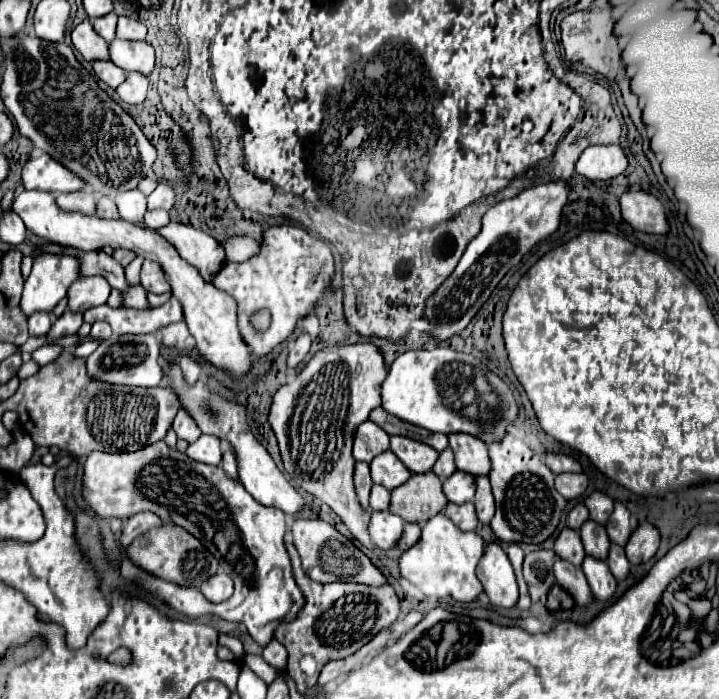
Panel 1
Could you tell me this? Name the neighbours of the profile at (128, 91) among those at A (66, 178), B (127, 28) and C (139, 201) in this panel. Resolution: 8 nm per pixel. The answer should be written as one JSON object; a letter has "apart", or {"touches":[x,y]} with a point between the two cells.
{"A":"apart","B":"apart","C":"apart"}

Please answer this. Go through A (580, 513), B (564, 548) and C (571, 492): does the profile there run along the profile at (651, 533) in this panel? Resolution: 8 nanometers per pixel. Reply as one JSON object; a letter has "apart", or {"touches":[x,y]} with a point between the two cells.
{"A":"apart","B":"apart","C":"apart"}

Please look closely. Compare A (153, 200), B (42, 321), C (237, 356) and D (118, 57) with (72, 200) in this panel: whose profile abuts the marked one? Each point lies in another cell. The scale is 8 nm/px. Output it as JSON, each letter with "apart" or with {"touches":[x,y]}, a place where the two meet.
{"A":"apart","B":"apart","C":{"touches":[70,211]},"D":"apart"}

